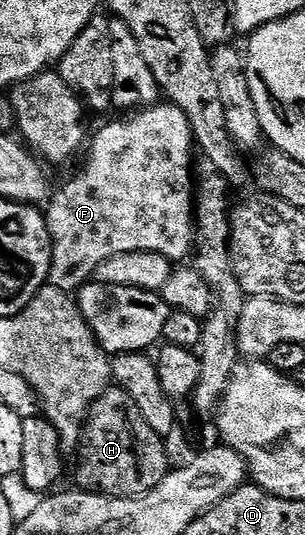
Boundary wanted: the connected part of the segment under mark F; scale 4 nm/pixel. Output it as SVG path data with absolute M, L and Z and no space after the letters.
M157 102L147 108L133 111L125 120L112 120L96 137L91 137L87 145L88 161L84 169L73 178L69 184L64 184L60 189L55 189L54 195L46 204L46 219L48 233L52 235L52 265L48 275L48 284L53 288L72 294L84 287L96 275L96 268L106 262L106 258L114 258L114 254L130 254L131 252L153 252L162 254L173 262L184 262L189 259L193 251L193 225L194 225L194 139L191 124L186 114L178 105L169 102Z

